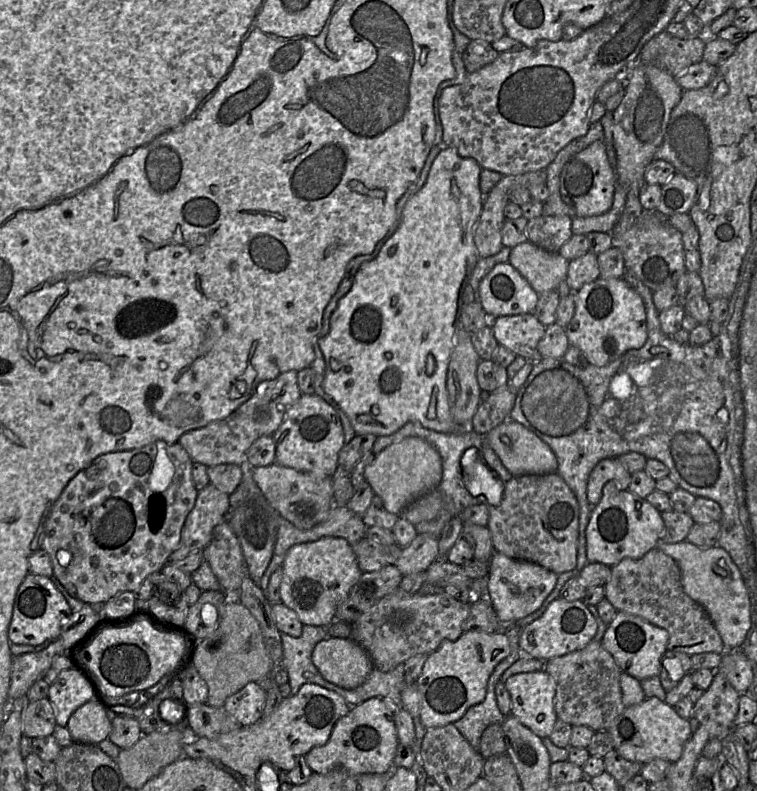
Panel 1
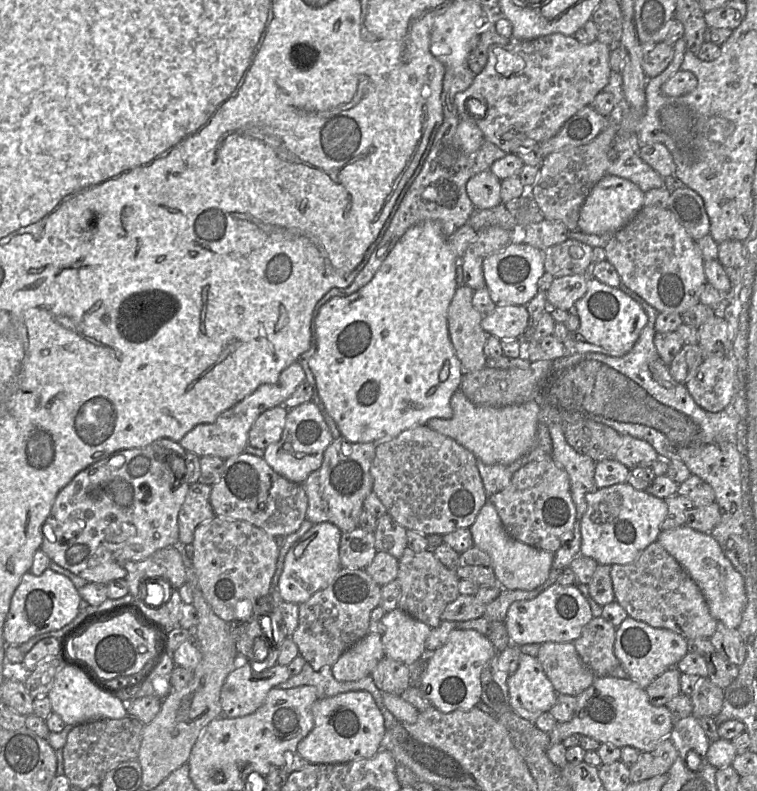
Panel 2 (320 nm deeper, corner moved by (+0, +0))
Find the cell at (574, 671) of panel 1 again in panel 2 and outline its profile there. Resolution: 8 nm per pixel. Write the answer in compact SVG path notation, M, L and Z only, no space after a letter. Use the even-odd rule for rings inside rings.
M602 616L593 617L573 641L582 662L596 675L603 677L620 665L614 654L616 627Z

